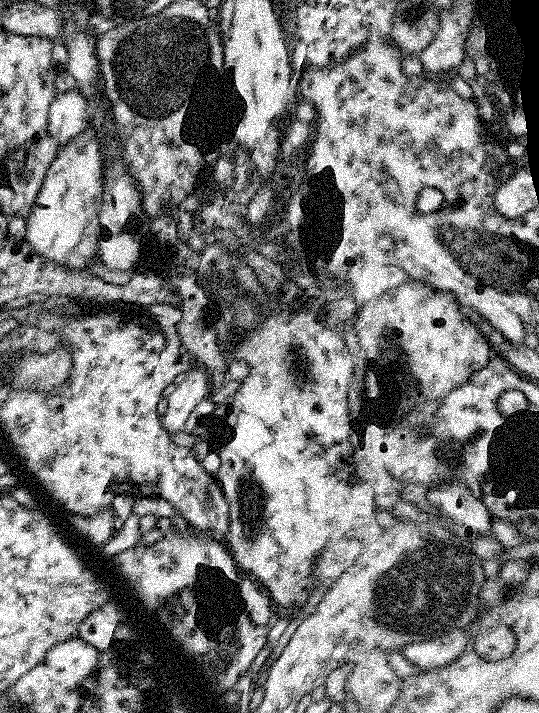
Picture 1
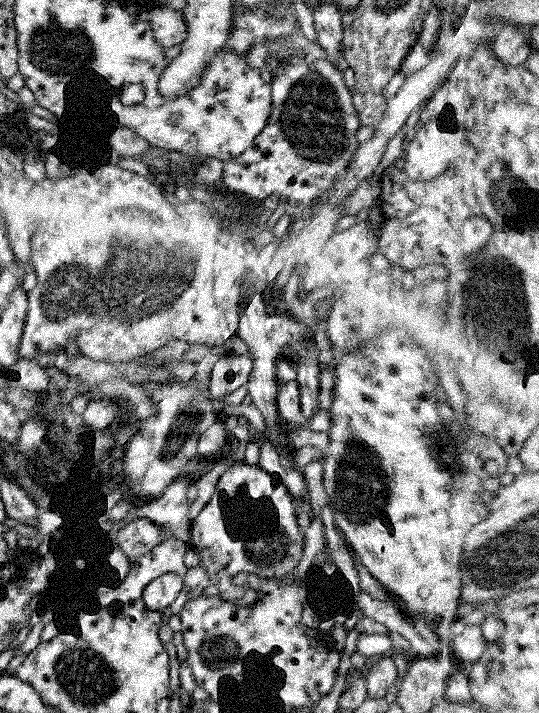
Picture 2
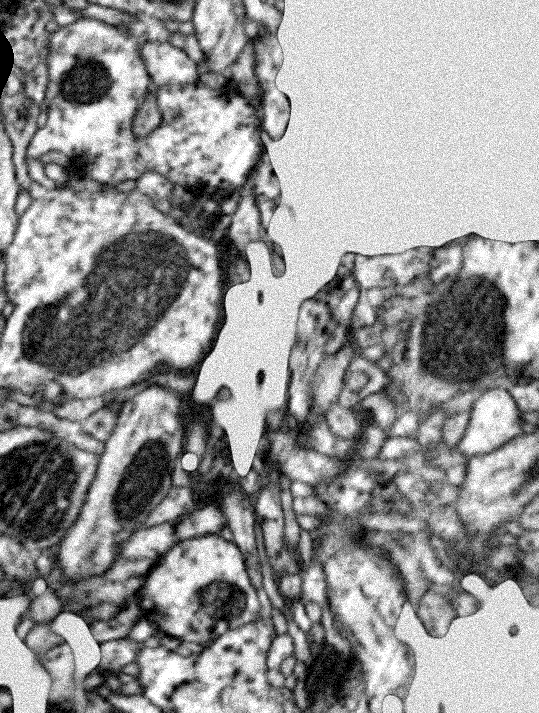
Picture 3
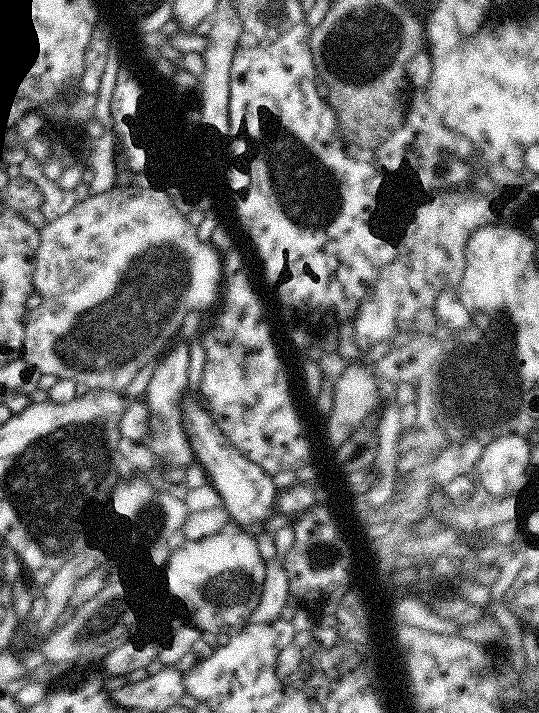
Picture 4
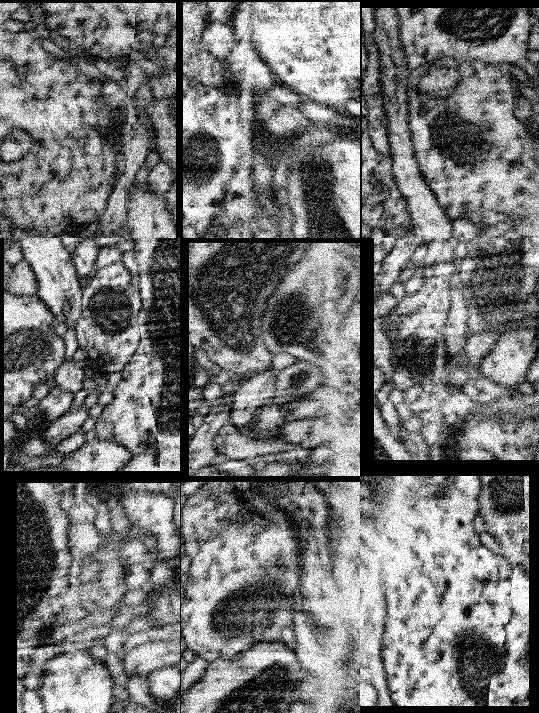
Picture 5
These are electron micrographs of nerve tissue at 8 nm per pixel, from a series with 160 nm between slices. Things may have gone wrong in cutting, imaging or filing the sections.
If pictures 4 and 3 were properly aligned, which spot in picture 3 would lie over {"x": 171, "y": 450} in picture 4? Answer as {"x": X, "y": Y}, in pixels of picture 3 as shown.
{"x": 152, "y": 447}

